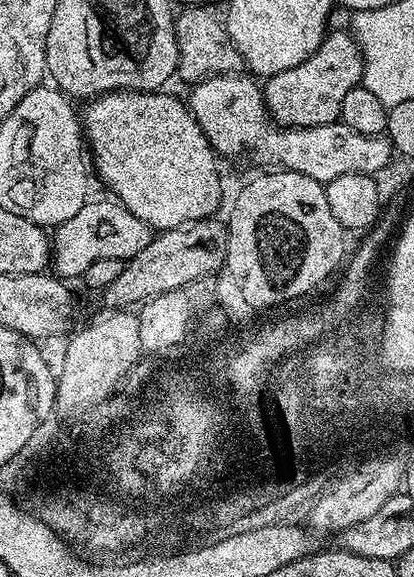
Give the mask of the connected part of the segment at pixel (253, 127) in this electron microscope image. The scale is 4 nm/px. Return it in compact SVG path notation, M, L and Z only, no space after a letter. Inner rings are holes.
M245 73L235 75L212 75L201 83L192 84L190 95L187 95L187 106L193 112L195 121L203 129L207 141L218 156L229 159L251 159L255 163L266 163L269 169L298 171L320 183L335 181L346 173L363 173L374 176L395 158L392 143L385 135L364 135L355 133L346 123L340 121L314 127L282 127L271 121L265 107L265 97L256 78Z

